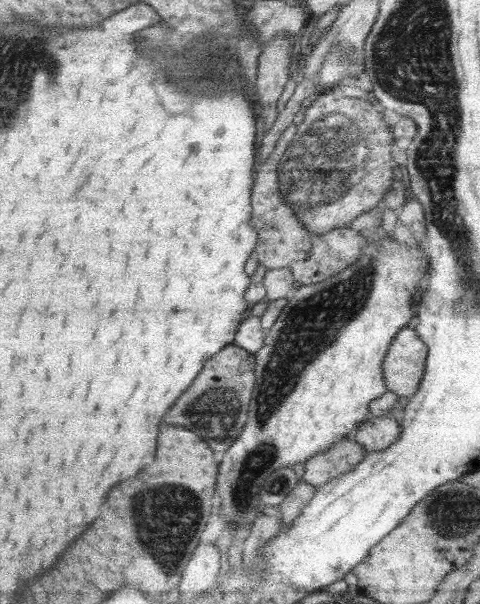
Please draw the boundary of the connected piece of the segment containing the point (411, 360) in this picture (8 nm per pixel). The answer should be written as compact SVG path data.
M414 325L403 328L383 362L387 389L401 397L413 397L423 382L429 353Z

